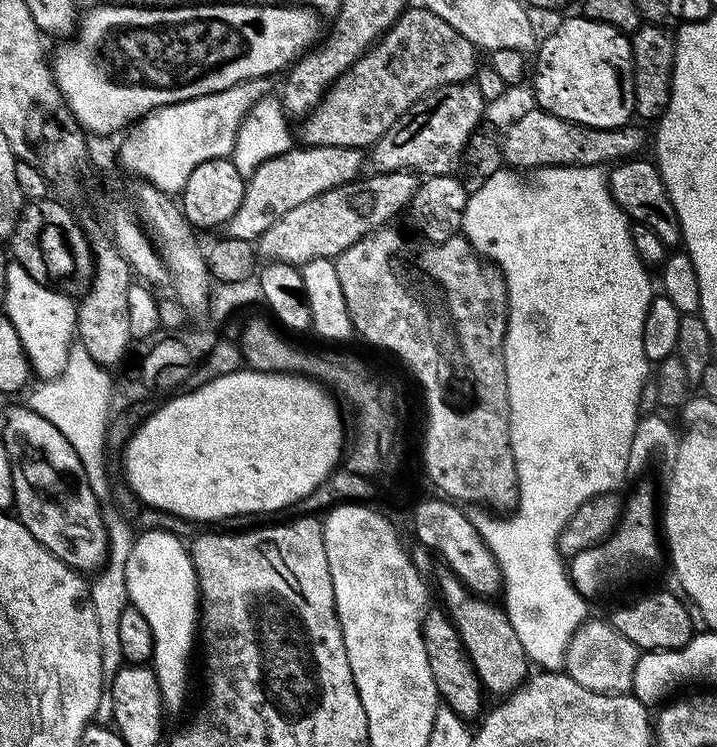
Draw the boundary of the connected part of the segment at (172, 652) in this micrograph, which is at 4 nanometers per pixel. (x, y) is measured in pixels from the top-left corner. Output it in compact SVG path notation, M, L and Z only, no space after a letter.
M140 532L125 568L131 607L142 610L146 622L150 622L150 630L154 630L151 663L156 669L164 707L169 713L176 712L188 692L188 659L192 656L192 643L195 645L198 640L200 587L191 551L172 532Z

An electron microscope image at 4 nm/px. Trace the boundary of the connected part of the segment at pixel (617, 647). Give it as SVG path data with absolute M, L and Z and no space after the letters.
M585 619L579 630L573 634L564 652L563 671L578 686L586 686L586 690L607 692L609 694L631 693L634 682L634 666L638 666L641 649L636 647L630 638L618 634L614 626L607 619Z

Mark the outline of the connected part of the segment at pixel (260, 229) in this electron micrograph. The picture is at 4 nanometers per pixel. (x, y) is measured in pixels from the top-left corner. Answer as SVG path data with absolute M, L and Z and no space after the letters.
M293 146L286 154L278 154L274 158L270 158L262 166L253 170L251 176L247 177L242 206L238 206L238 214L234 214L234 218L228 220L227 235L251 242L259 241L260 235L274 222L278 222L278 218L282 218L282 214L294 210L294 206L302 206L302 202L310 202L310 198L314 198L331 188L352 183L361 175L360 163L363 160L365 163L366 156L361 149L347 148L346 146L318 146L317 148Z

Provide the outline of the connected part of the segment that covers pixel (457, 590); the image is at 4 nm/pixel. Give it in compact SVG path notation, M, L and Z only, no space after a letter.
M446 570L443 573L438 578L440 594L443 600L449 604L447 607L450 609L450 619L454 627L458 630L461 642L464 643L464 650L468 654L468 663L476 671L476 677L480 679L480 683L487 693L490 691L494 695L500 696L496 698L507 698L511 696L528 679L530 675L530 661L526 650L522 650L522 642L519 640L518 634L514 634L514 626L510 626L508 613L504 611L499 603L491 604L494 603L491 599L481 595L475 595L451 571Z

